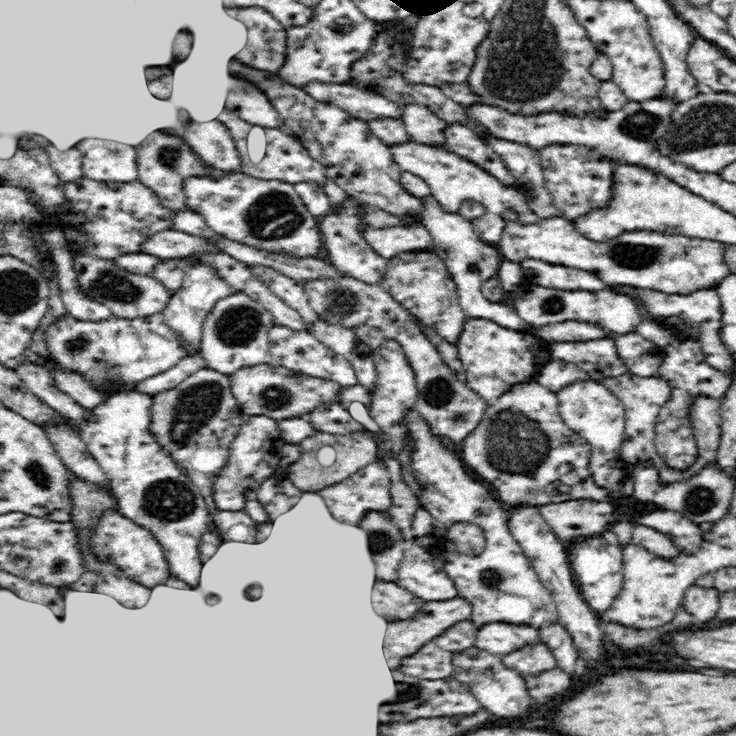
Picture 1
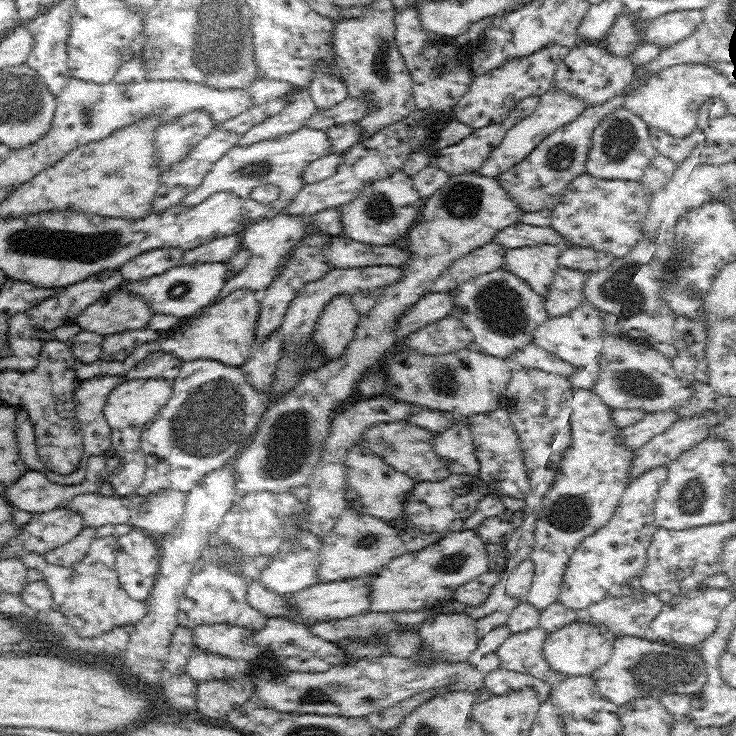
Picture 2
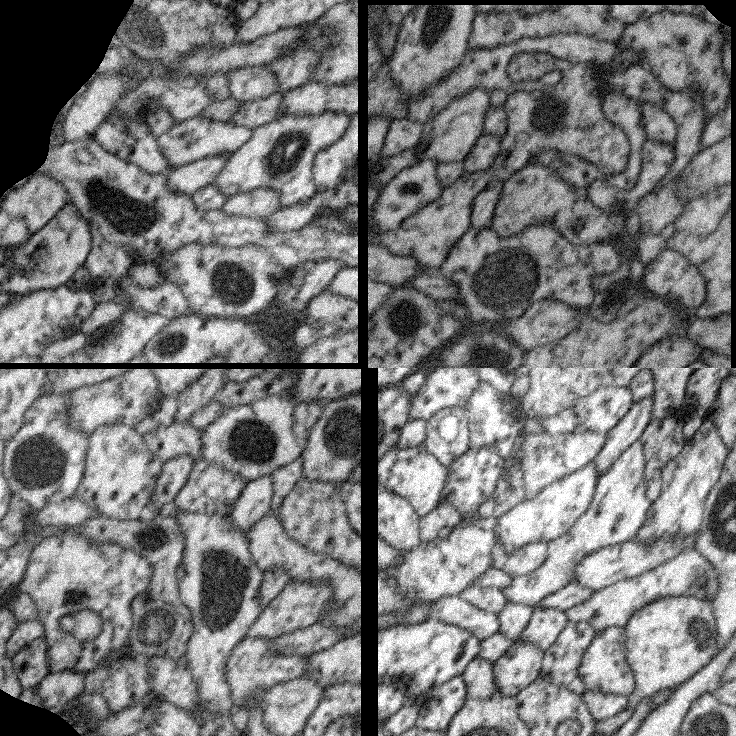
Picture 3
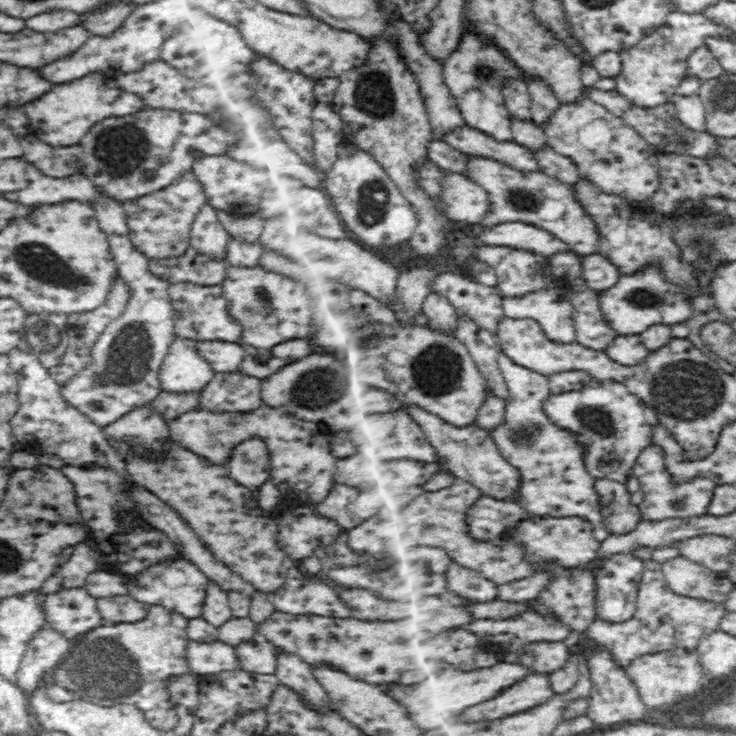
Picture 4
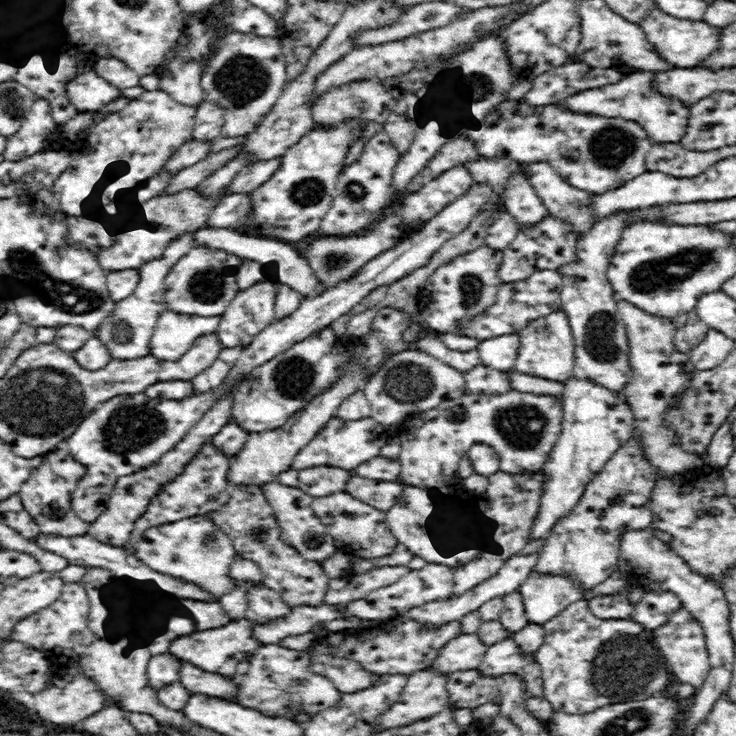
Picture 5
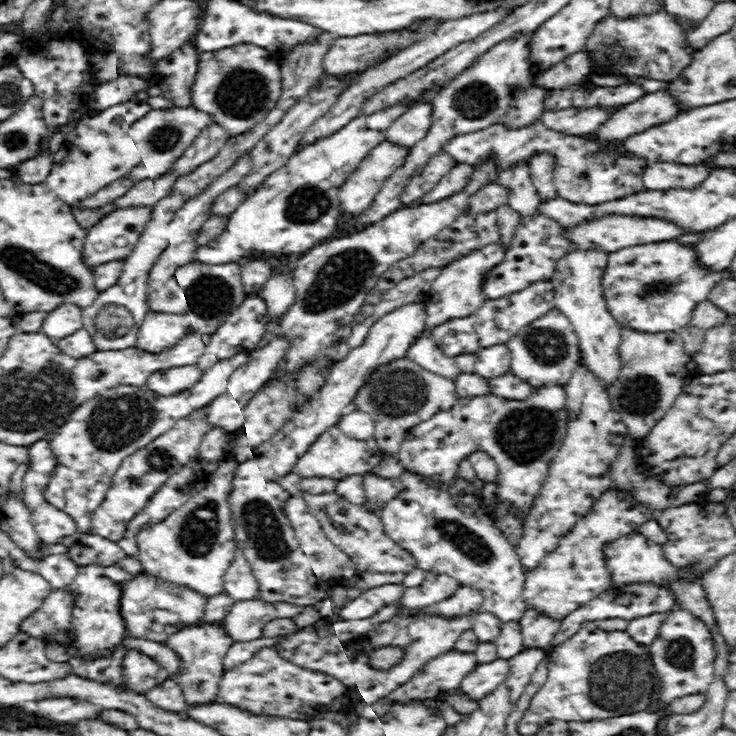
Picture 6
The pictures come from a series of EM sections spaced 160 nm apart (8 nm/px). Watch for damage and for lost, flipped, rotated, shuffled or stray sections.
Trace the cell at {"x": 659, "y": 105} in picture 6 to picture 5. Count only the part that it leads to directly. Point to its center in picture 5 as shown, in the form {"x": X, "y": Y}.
{"x": 688, "y": 85}

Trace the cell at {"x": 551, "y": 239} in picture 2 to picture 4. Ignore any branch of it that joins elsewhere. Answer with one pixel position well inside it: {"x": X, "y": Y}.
{"x": 343, "y": 260}

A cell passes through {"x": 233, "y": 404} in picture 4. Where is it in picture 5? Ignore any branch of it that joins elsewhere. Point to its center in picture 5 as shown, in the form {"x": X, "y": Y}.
{"x": 480, "y": 380}

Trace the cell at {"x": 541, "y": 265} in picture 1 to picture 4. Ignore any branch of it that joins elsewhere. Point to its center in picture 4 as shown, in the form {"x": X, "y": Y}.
{"x": 599, "y": 273}

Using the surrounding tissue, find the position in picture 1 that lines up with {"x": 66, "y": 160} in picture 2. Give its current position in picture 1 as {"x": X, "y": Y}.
{"x": 667, "y": 174}

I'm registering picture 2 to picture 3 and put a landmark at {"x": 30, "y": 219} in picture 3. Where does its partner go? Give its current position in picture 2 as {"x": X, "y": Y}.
{"x": 435, "y": 21}

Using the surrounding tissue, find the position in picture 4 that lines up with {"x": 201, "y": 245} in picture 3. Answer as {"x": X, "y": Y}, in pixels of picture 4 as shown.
{"x": 383, "y": 167}

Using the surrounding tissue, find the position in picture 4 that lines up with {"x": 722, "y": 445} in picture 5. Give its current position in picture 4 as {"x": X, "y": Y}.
{"x": 15, "y": 451}

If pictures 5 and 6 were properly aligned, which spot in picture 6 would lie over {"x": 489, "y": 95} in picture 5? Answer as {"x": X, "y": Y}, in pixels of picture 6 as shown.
{"x": 493, "y": 107}

